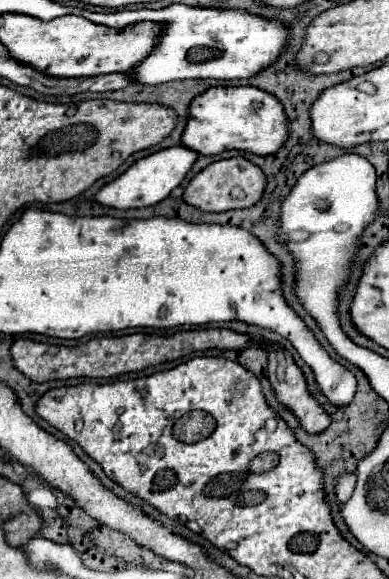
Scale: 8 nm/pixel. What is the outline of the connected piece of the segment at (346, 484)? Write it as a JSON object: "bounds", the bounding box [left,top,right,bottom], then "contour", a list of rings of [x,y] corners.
{"bounds":[334,472,356,504],"contour":[[[346,472],[346,474],[340,474],[338,476],[336,486],[334,486],[334,498],[336,498],[338,504],[344,504],[352,496],[354,484],[356,484],[356,474]]]}

